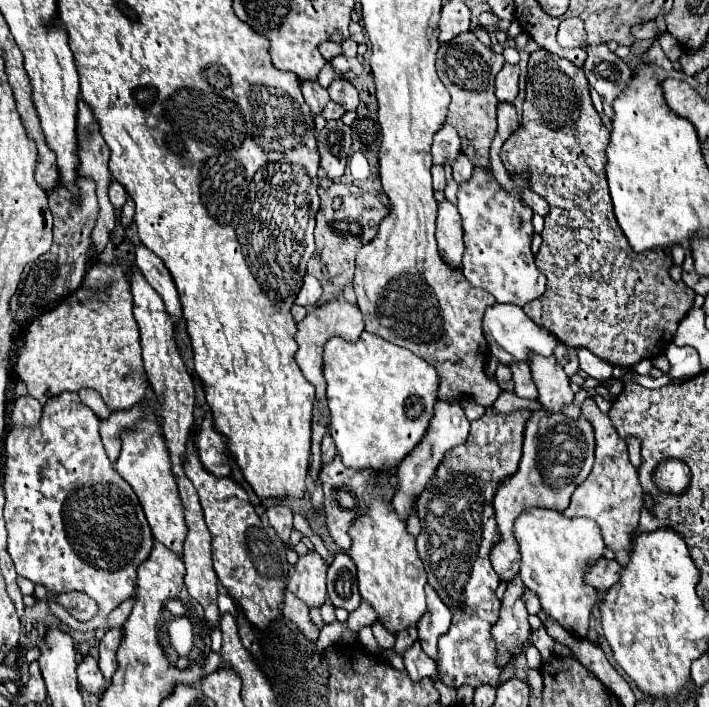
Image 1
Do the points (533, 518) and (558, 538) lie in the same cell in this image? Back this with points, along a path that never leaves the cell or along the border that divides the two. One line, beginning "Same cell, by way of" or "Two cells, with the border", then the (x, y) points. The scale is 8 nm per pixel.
Same cell, by way of (541, 535)

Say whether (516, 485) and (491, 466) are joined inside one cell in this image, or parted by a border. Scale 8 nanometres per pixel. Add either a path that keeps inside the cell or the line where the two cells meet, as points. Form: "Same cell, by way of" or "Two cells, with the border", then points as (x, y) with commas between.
Two cells, with the border (496, 519), (492, 504), (496, 487), (500, 486), (504, 479), (508, 479), (509, 476), (516, 473), (522, 458), (523, 441)

